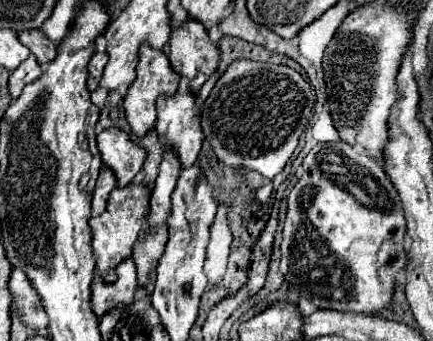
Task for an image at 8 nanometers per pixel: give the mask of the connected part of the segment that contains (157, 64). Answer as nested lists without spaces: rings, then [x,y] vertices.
[[[146,43],[146,45],[142,45],[140,51],[142,53],[140,53],[140,63],[136,67],[136,79],[128,87],[128,93],[124,97],[124,109],[126,109],[126,119],[132,127],[132,131],[138,137],[144,137],[156,123],[156,99],[158,99],[158,95],[160,93],[172,95],[178,89],[180,75],[170,67],[170,61],[162,49],[154,49]]]

